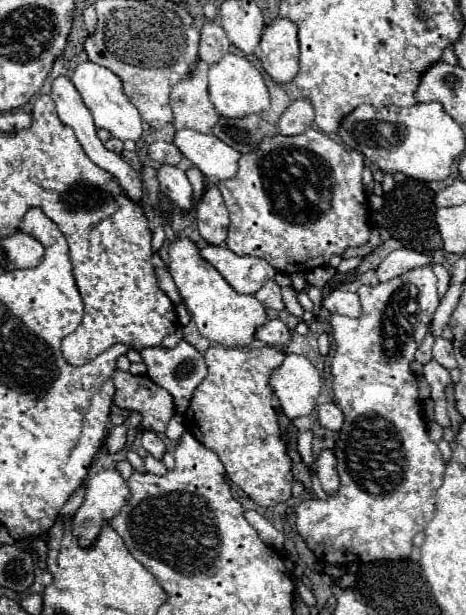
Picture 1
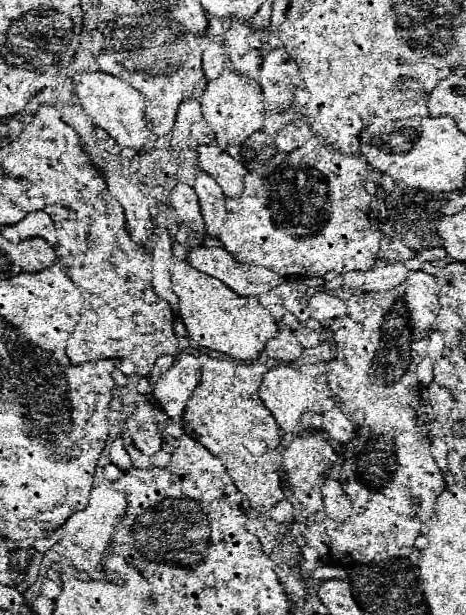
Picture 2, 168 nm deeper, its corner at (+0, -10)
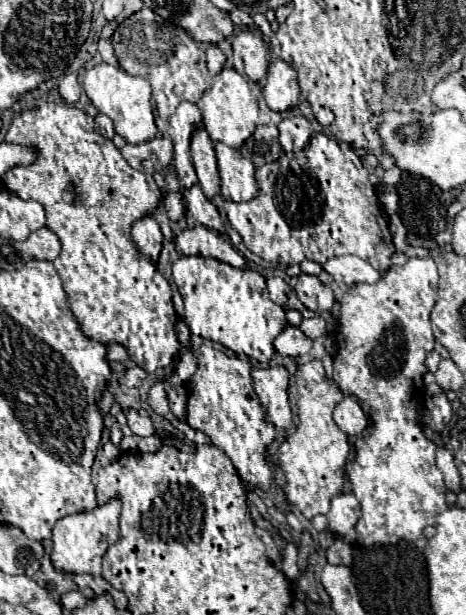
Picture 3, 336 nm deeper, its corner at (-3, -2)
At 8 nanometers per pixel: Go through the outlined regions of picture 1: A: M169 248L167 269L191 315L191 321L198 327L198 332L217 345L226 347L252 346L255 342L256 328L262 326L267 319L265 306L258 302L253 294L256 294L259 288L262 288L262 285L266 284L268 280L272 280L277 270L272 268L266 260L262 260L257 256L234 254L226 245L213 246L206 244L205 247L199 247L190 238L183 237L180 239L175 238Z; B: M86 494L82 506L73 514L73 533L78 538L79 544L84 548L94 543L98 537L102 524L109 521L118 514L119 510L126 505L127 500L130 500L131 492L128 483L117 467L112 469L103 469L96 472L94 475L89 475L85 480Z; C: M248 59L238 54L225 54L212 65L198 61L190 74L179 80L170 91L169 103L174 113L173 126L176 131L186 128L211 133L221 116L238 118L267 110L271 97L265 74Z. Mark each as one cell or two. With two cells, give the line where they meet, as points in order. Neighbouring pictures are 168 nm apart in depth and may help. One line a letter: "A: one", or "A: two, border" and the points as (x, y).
A: two, border (201, 247), (199, 253), (233, 289), (239, 293), (249, 293), (252, 295)
B: one
C: two, border (209, 65), (206, 75), (207, 92), (211, 103), (221, 115)

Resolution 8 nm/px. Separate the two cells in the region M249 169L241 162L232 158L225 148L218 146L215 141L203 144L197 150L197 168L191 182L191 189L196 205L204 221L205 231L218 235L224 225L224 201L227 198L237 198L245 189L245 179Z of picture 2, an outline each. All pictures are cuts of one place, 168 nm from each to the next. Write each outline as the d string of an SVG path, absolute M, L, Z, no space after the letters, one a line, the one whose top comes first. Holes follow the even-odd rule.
M215 141L198 148L197 167L201 167L220 185L225 199L237 198L245 189L249 169L232 158L225 148L218 146Z
M197 167L191 182L191 189L196 205L204 221L205 231L218 235L224 225L225 197L220 185L208 173Z

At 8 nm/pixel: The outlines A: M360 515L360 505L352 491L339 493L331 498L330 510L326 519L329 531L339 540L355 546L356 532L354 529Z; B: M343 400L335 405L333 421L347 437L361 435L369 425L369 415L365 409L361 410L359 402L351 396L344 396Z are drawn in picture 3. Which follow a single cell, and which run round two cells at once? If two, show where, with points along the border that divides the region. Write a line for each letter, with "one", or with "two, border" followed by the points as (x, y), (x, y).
A: one
B: one

